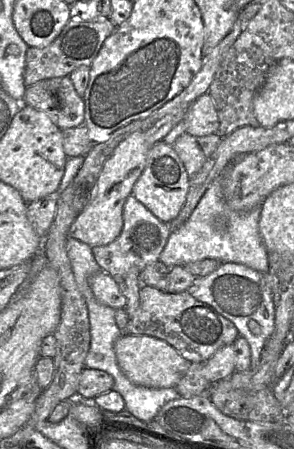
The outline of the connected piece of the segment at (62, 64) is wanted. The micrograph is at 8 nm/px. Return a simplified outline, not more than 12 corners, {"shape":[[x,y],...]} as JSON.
{"shape":[[70,18],[50,45],[28,48],[28,87],[90,66],[116,26]]}

